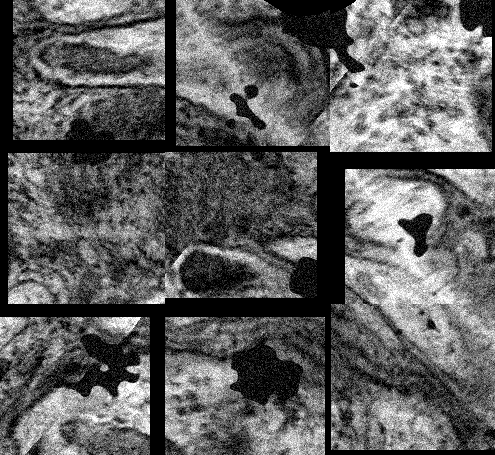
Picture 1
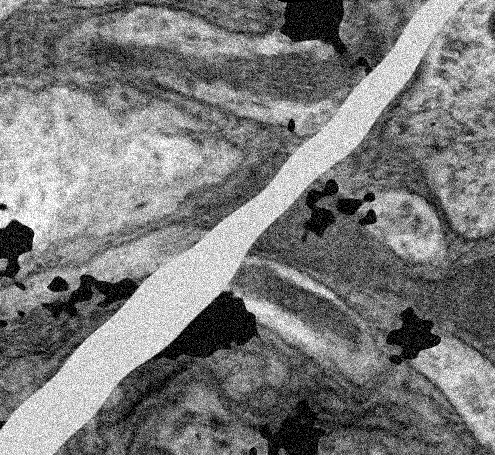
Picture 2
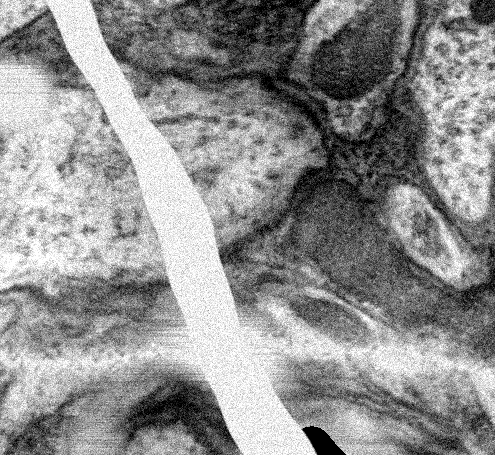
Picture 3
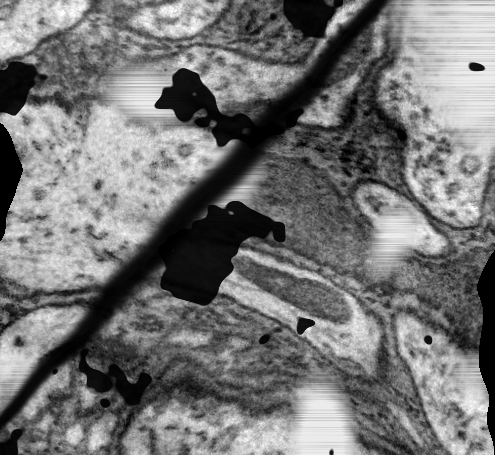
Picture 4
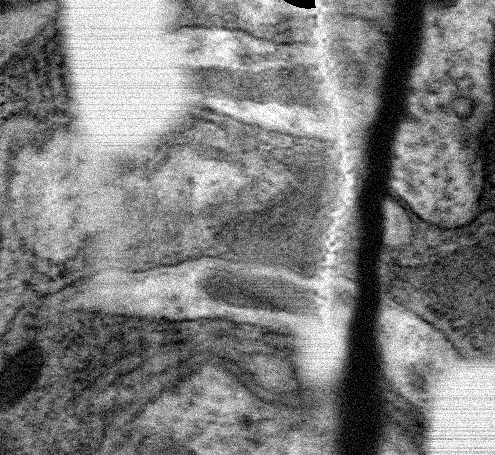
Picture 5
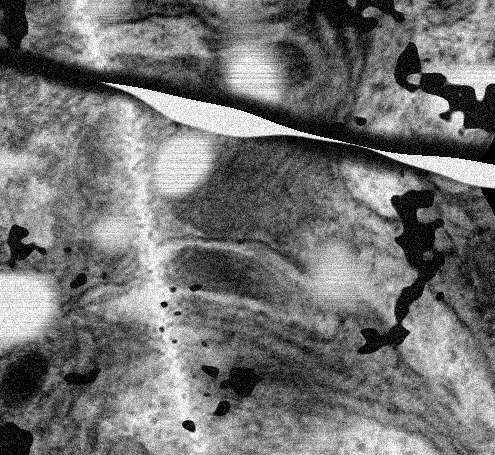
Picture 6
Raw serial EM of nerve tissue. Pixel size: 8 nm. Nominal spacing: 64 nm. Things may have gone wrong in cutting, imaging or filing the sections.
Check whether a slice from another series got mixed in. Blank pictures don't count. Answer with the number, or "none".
none

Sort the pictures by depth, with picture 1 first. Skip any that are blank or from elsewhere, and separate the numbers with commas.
1, 6, 5, 2, 4, 3

